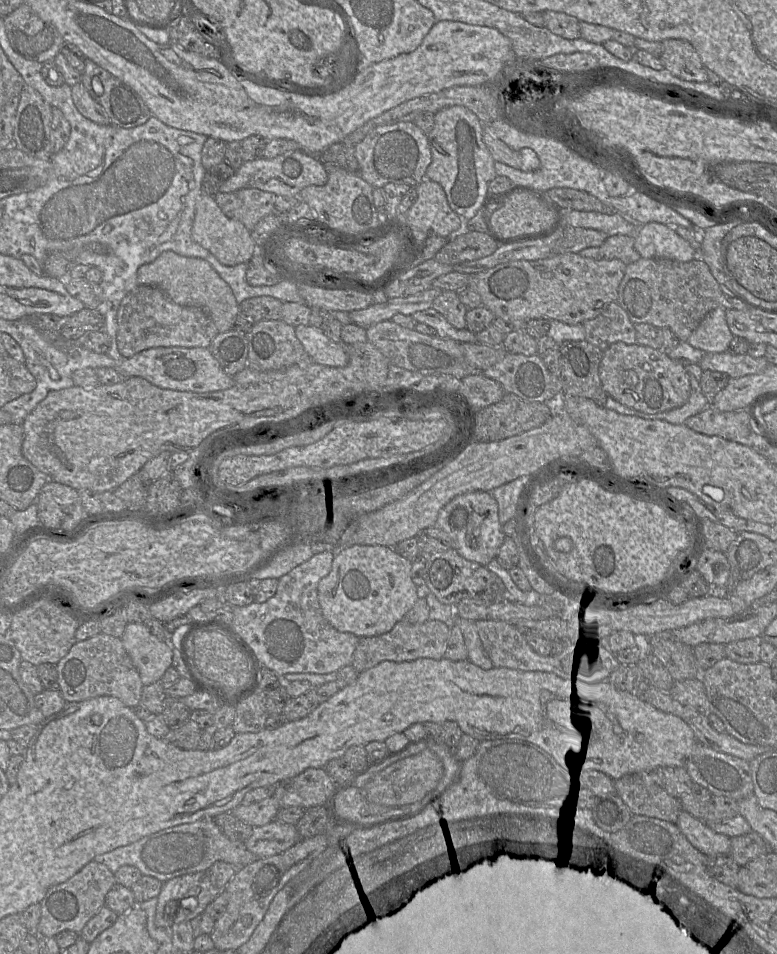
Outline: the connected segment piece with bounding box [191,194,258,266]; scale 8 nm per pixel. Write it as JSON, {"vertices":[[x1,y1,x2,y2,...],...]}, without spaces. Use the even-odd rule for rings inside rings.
{"vertices":[[202,194,197,200,191,235,196,243,208,250,225,266,248,263,258,249,250,231,241,222,228,218,211,195]]}

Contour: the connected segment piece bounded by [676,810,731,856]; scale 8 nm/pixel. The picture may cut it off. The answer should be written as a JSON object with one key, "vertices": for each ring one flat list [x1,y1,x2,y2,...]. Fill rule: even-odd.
{"vertices":[[681,810,676,824,689,842,707,856,727,855,731,838,715,832,705,822,685,810]]}

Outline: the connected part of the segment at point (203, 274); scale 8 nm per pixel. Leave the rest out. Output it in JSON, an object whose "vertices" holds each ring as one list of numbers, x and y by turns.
{"vertices":[[173,251,161,253,153,262,140,266,137,270,138,285,155,286,161,289,173,302,204,310,219,333,234,327,239,314,239,305,229,285,204,259,180,256]]}

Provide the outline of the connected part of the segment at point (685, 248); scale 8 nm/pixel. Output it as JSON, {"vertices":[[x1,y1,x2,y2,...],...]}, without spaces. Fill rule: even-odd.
{"vertices":[[650,222,642,225,634,234,634,248,642,258,669,259,688,262,697,257,697,251,667,225]]}

